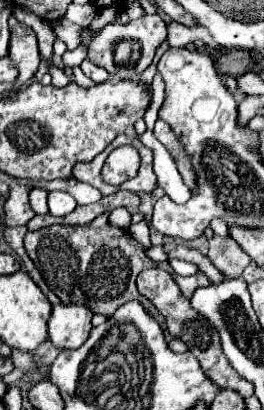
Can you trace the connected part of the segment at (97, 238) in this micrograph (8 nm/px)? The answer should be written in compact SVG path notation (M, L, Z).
M108 212L96 216L90 224L84 224L84 226L52 224L48 228L26 232L24 246L26 246L28 256L40 270L42 278L50 286L50 290L64 304L84 304L94 314L112 316L116 312L116 306L122 306L124 302L138 298L142 306L146 308L146 312L154 320L158 320L162 328L164 328L164 318L156 312L152 302L140 294L136 288L136 276L142 270L160 266L166 272L174 274L174 280L186 298L190 298L192 290L196 290L198 286L210 284L210 278L204 272L198 272L194 276L180 276L172 270L170 262L160 262L160 264L152 262L126 230L108 224Z

